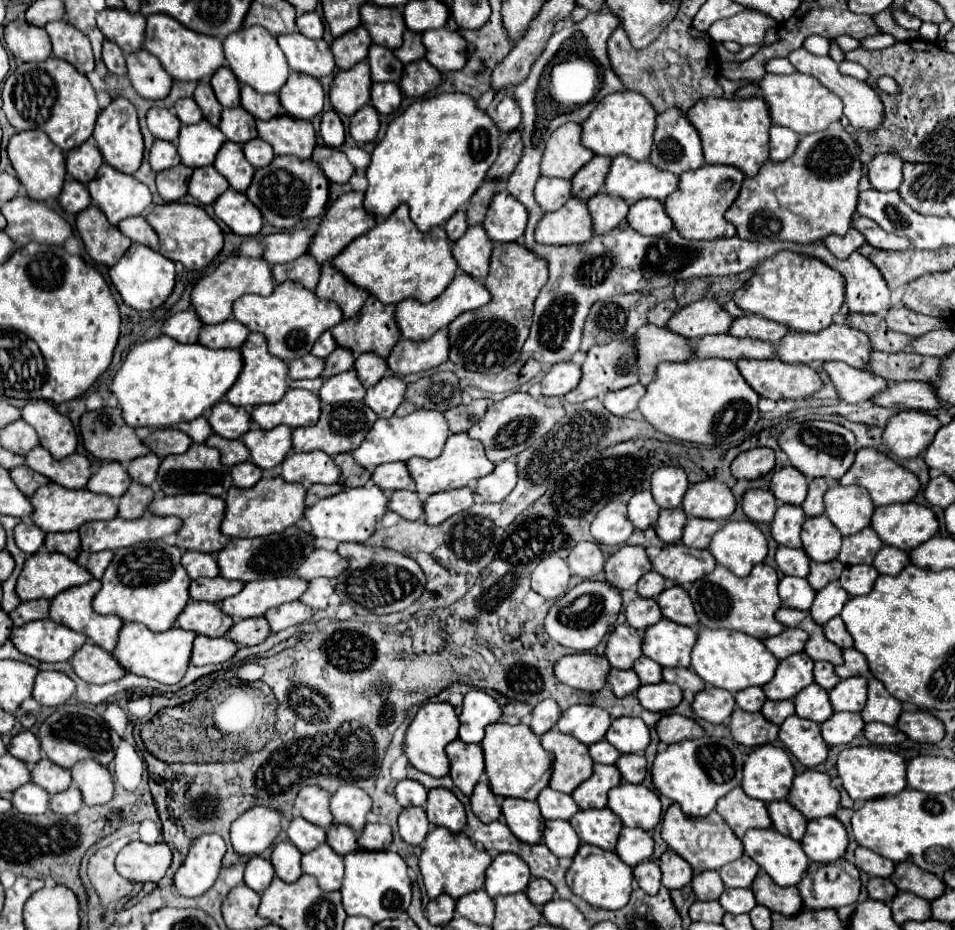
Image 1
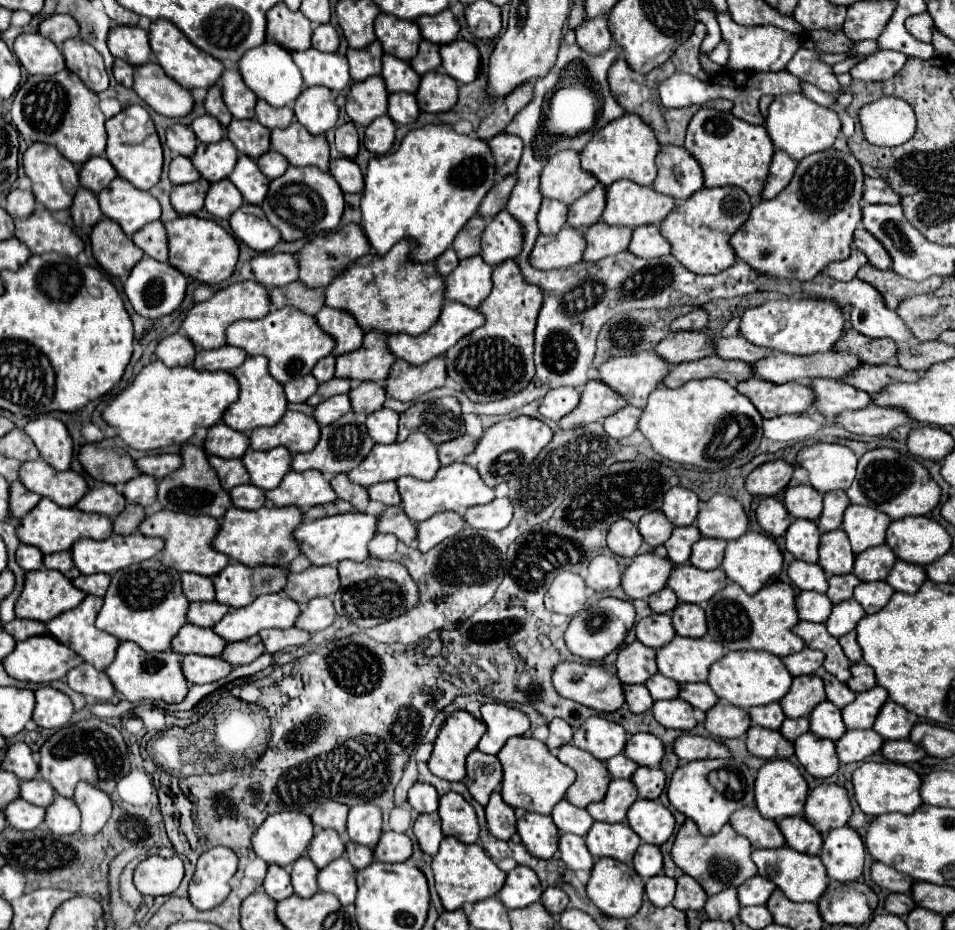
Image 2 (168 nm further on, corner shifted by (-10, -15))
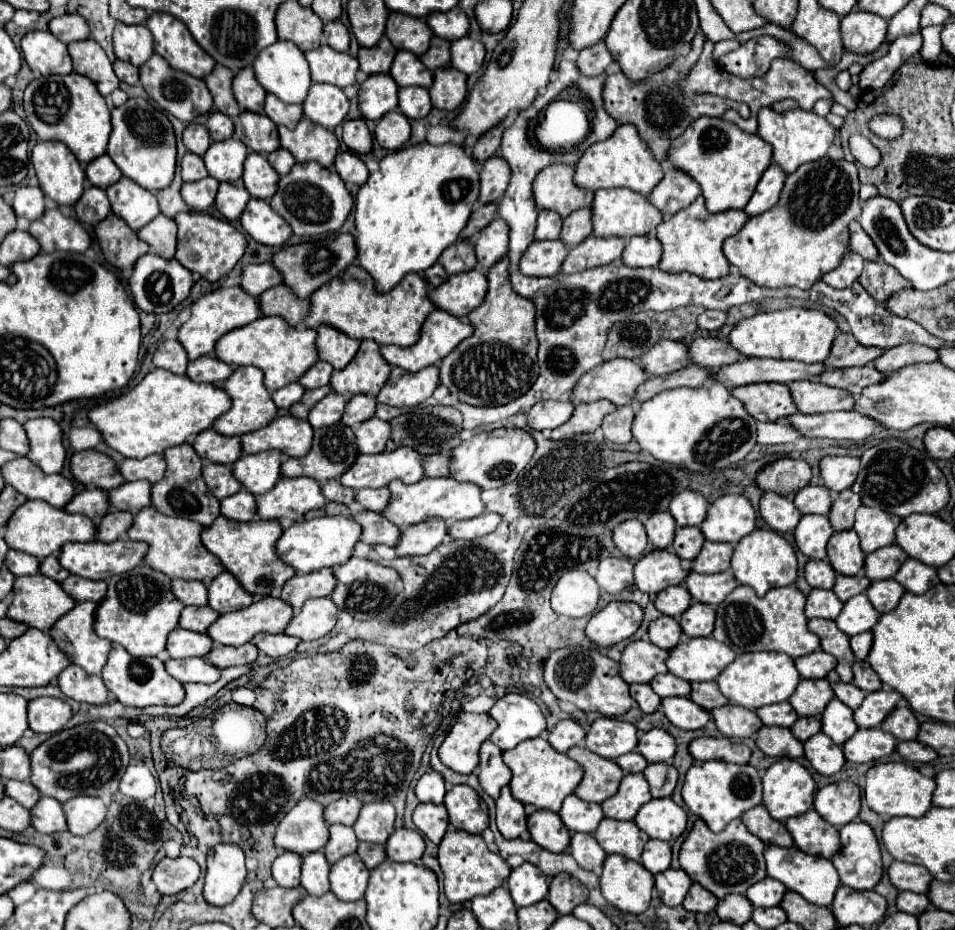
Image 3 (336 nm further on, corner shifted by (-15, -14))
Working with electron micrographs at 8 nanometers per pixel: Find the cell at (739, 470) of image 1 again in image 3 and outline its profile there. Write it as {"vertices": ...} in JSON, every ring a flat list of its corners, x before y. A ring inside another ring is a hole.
{"vertices":[[777,459,757,473,757,485,763,491,793,495,811,481,811,467,803,459]]}

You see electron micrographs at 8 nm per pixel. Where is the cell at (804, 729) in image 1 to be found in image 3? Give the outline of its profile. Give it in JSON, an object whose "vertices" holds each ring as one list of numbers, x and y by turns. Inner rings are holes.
{"vertices":[[817,733,809,741,805,741,805,757,821,775,833,775,845,765,843,749,825,733]]}

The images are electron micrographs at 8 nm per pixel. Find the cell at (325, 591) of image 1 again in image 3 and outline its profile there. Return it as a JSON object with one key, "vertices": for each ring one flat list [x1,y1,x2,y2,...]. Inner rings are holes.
{"vertices":[[329,597,309,599,291,619,289,627,285,629,287,635,299,637,301,641,313,641,325,637,337,621,339,609]]}

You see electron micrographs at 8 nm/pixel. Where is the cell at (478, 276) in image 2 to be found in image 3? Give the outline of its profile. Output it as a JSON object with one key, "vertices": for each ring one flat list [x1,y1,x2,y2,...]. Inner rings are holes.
{"vertices":[[473,269,467,273,451,275,447,283,441,287,429,289,429,299,435,305,435,309,447,311,455,317,465,317,471,313,471,309,479,307,483,303,487,293,487,277]]}

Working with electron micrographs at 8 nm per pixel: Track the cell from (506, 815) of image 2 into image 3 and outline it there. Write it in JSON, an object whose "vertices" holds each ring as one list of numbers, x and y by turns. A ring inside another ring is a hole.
{"vertices":[[505,785,501,789,501,797,497,799,497,827,505,839,515,839,523,831,527,831,527,817,523,811,523,803,511,795,511,789]]}

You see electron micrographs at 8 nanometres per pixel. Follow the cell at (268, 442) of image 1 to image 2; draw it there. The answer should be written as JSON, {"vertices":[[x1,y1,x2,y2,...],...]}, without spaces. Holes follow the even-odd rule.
{"vertices":[[282,446,266,452,248,450,242,458,246,470,250,472,250,482,262,490,272,490,282,482,284,474,290,470,290,460,292,454]]}

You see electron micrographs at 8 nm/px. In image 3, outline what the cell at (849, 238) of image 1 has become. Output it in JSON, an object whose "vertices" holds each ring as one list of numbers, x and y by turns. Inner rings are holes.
{"vertices":[[847,251,847,253,843,255,839,267,833,269,833,271,829,271,829,273,825,273,825,275,821,277,821,281,825,281,827,285,831,285,831,287,835,287,835,289,851,287,851,285,859,279,859,275,861,275,861,271,863,271,863,263,865,263,863,257,859,257,859,255,853,253,853,251]]}

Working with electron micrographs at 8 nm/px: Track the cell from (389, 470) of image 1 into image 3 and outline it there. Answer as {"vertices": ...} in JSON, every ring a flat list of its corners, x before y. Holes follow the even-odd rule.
{"vertices":[[381,487,381,489,361,489,361,491,355,493,355,503,359,503,367,511,381,513,383,507,387,507,387,503,389,503,387,487]]}

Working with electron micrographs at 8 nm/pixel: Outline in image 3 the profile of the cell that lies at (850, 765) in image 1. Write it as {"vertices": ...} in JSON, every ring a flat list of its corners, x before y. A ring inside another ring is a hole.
{"vertices":[[891,761,891,763,877,763,867,771,863,791,865,791,867,805,879,815,885,815,885,817,899,817,899,815,921,817,931,807,935,781,931,777,921,775,915,767,911,767,907,763]]}

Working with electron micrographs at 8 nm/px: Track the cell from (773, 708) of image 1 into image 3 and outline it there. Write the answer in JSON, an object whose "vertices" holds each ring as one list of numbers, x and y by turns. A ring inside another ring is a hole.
{"vertices":[[799,717,791,727,791,733,799,741,807,741,809,737,813,737,819,731,821,731,821,721,817,717]]}

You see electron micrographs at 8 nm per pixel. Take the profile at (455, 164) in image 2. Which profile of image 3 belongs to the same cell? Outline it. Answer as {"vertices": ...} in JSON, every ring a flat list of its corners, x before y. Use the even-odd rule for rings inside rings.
{"vertices":[[419,143,403,147,385,155,379,161,381,169,371,173,367,183,359,189,355,201,355,247,359,267,363,267,375,281,379,293,391,291,407,273,423,273,437,263,439,255,457,241,467,225,473,205,479,197,479,163,461,147,453,143,429,145]]}

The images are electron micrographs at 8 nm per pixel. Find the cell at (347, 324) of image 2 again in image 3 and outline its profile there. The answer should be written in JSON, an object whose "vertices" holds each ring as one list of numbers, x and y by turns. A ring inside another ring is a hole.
{"vertices":[[321,325,317,329,317,355,321,361,333,365,333,369,343,369,355,357,359,349,359,341,331,329,329,325]]}

